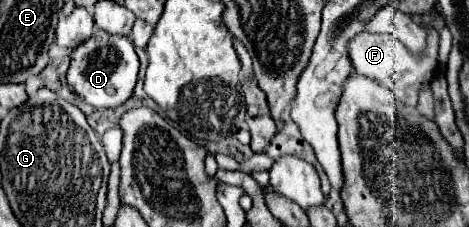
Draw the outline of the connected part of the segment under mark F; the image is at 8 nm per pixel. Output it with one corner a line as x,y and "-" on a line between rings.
427,30
427,54
422,53
418,56
412,56
408,50
404,50
404,44
388,34
372,34
372,32
362,32
358,34
348,50
350,58
354,64
354,70
360,76
366,78
376,78
382,86
386,86
396,100
400,100
406,106
416,106
418,100
418,90
422,84
432,82
435,71
439,66
438,46
440,36
435,30

